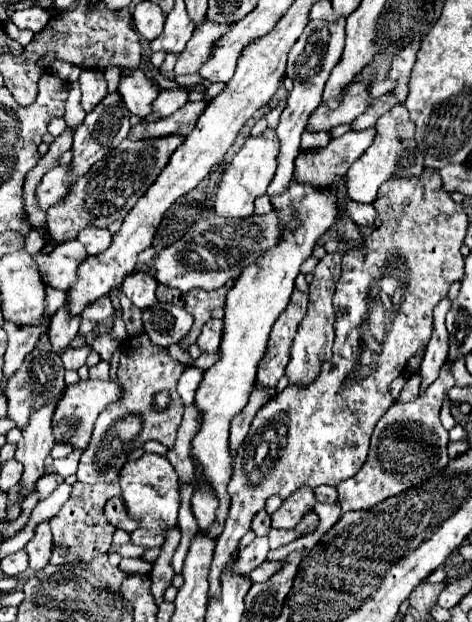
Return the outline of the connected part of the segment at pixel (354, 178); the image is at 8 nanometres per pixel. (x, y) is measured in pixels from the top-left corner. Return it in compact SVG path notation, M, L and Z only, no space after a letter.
M404 103L392 107L392 111L384 113L376 121L376 137L374 143L366 149L366 153L348 169L348 197L358 203L374 203L380 185L392 175L408 175L418 177L424 171L424 155L414 141L414 125L408 117L408 109Z

